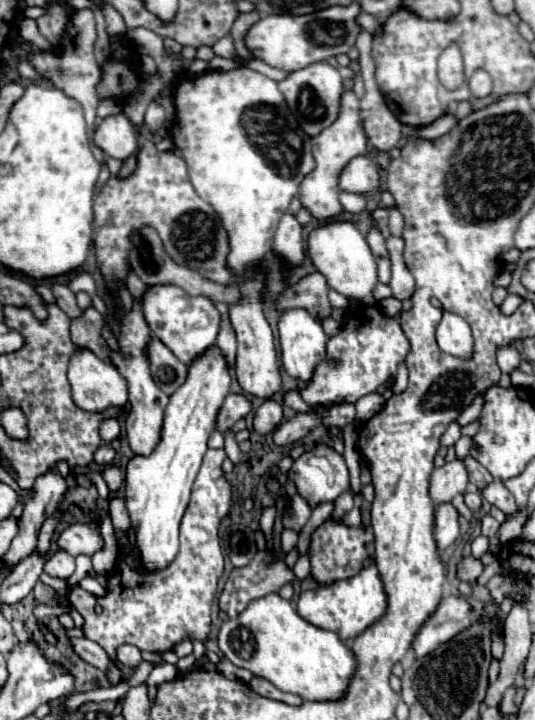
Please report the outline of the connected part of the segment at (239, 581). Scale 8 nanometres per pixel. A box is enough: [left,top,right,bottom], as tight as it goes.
[219,551,293,619]

